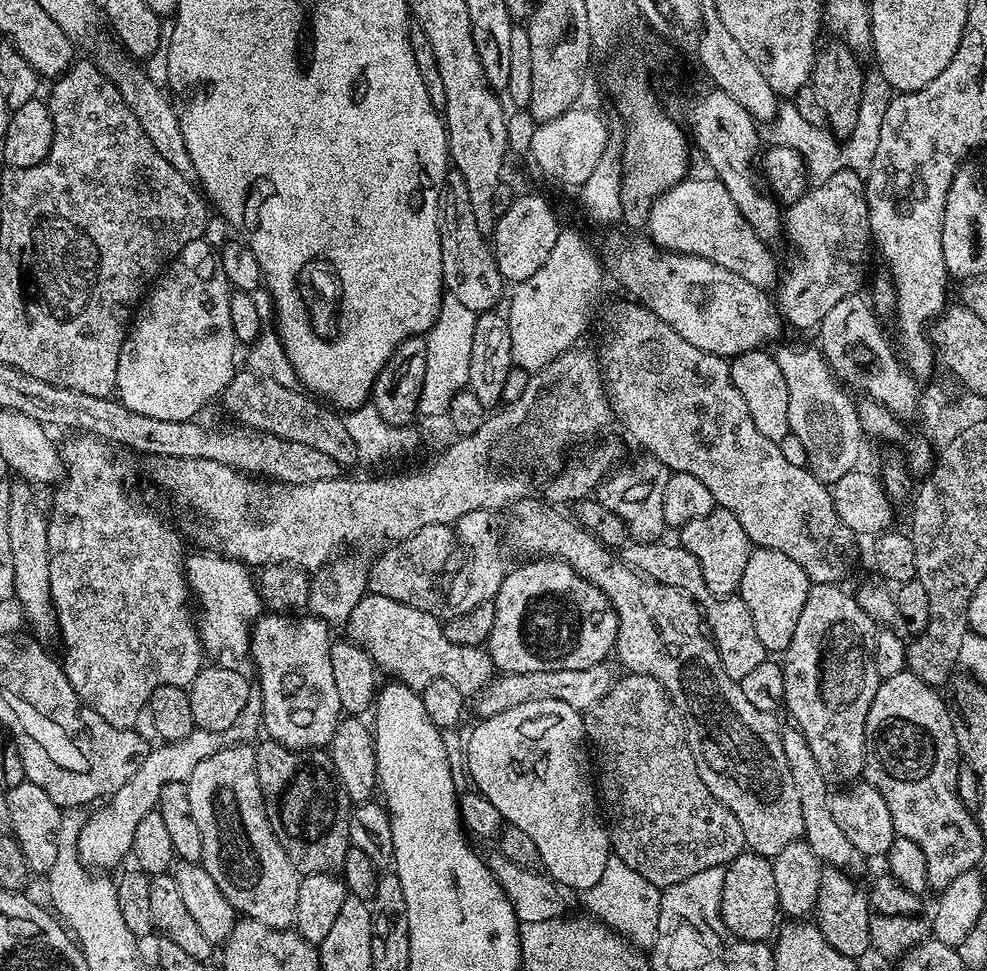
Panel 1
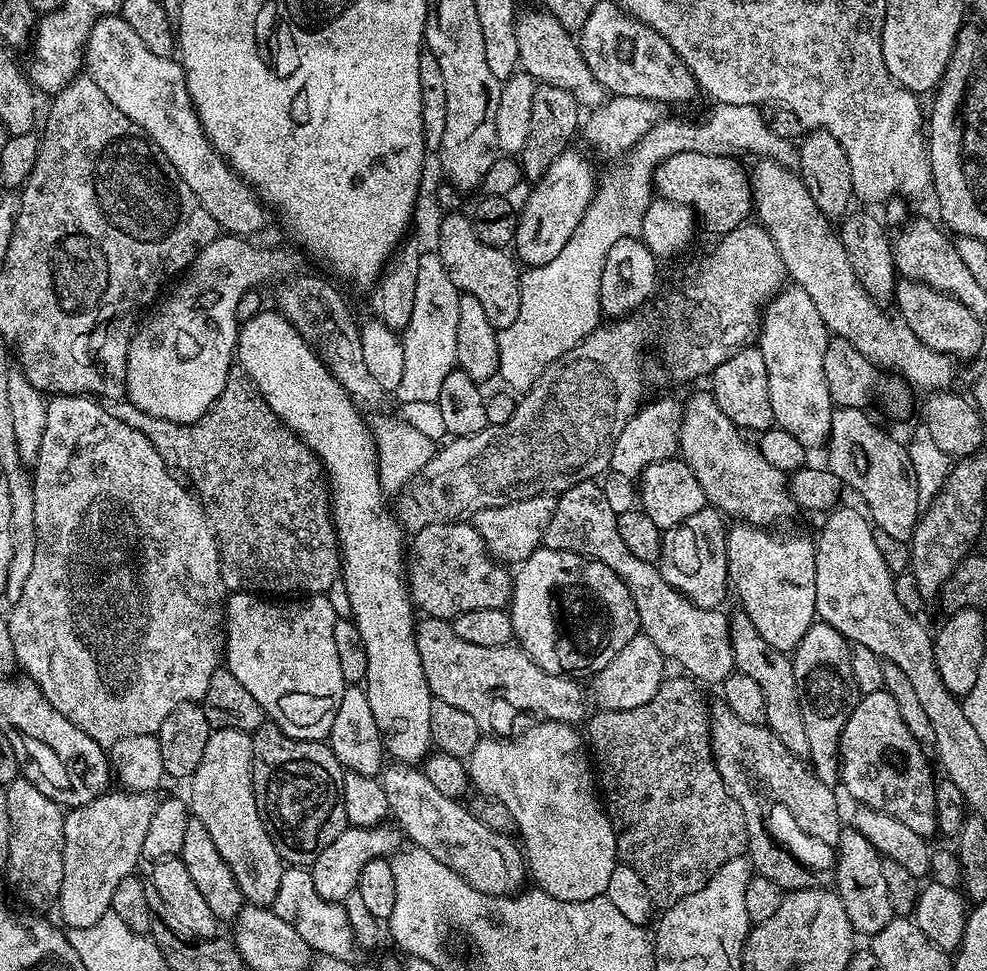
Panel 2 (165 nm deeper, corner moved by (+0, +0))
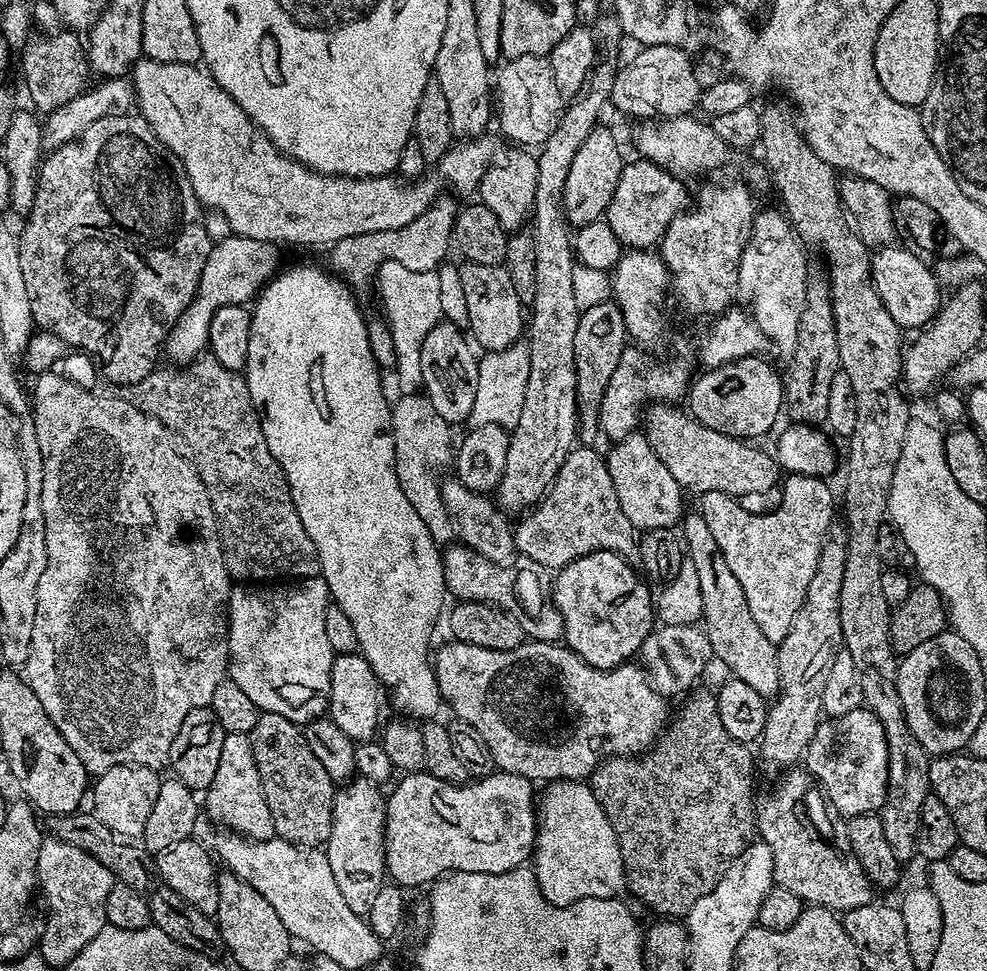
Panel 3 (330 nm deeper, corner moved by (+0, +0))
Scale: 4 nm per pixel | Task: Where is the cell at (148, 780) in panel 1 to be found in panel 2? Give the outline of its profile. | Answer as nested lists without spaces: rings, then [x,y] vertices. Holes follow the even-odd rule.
[[[109,790],[65,815],[58,913],[69,929],[94,926],[111,909],[118,882],[137,871],[136,863],[142,860],[142,841],[158,803],[154,797],[152,792]]]

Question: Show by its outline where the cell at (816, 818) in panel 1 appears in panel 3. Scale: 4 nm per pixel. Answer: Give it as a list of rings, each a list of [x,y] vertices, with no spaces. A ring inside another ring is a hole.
[[[698,510],[685,511],[682,517],[682,543],[686,549],[687,563],[694,566],[698,574],[698,586],[702,589],[702,627],[710,638],[713,657],[721,660],[726,667],[732,668],[731,675],[735,679],[746,682],[746,686],[758,690],[765,698],[772,698],[780,691],[778,678],[777,645],[762,634],[758,622],[754,622],[754,614],[750,614],[750,605],[746,603],[746,594],[726,566],[726,558],[722,558],[722,550],[718,550],[718,542],[710,526],[706,526],[706,518]]]

